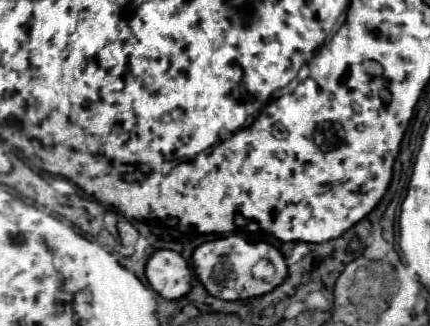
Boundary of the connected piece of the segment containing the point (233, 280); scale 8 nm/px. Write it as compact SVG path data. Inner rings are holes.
M230 235L230 237L202 243L194 251L192 263L194 263L196 275L202 281L202 285L206 287L206 291L218 299L224 299L224 301L244 301L244 299L266 295L266 293L274 291L288 277L288 267L286 267L284 255L274 245L270 245L266 241L250 243L242 235ZM262 257L268 257L276 269L276 277L270 283L252 277L252 265Z

